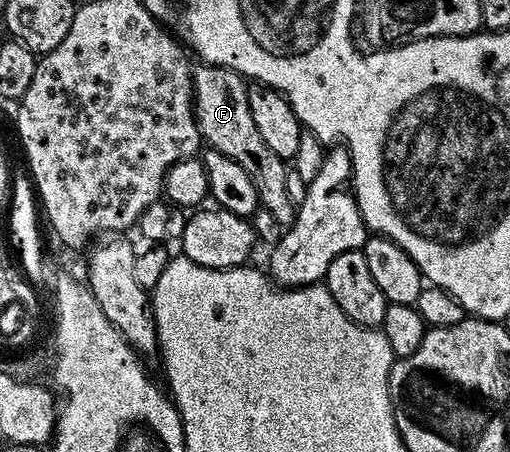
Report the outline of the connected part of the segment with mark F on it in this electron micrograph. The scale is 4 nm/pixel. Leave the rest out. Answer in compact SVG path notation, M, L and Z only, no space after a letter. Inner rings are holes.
M206 63L200 64L194 70L193 80L195 118L199 124L200 138L210 148L233 159L233 163L238 163L245 171L245 175L253 179L260 206L269 210L284 227L291 225L295 222L297 207L293 199L289 199L289 191L285 191L285 175L289 165L284 158L273 155L273 151L269 151L265 139L261 139L261 134L253 124L253 114L249 111L248 82L231 69L222 69L219 65Z

